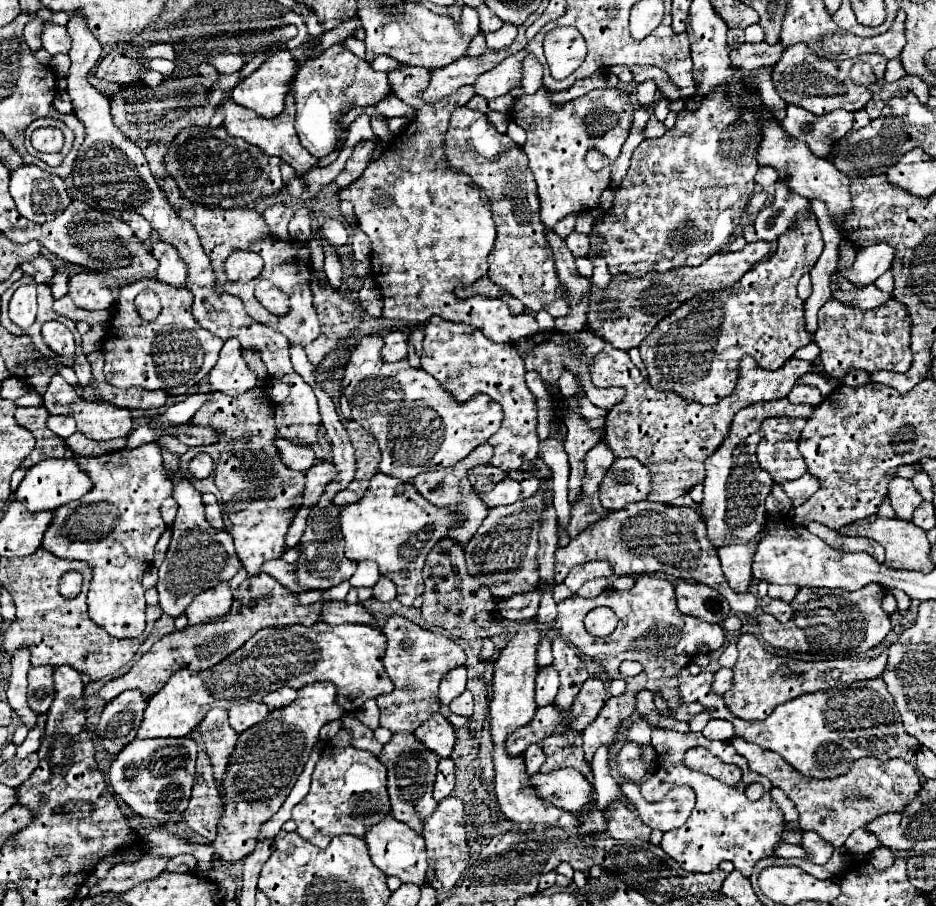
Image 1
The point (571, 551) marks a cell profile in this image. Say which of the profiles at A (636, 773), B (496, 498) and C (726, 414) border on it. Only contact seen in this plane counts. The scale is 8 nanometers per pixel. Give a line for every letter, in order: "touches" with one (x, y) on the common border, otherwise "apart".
A: apart
B: apart
C: touches (658, 501)

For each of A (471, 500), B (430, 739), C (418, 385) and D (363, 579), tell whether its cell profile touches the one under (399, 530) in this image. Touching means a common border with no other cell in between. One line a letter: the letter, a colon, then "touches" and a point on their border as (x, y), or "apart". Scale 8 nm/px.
A: touches (437, 505)
B: apart
C: touches (394, 477)
D: touches (372, 561)

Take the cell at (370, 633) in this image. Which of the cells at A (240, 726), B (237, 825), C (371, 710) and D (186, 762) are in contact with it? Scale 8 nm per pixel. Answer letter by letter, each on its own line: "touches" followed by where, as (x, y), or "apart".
A: touches (245, 700)
B: touches (336, 691)
C: touches (362, 705)
D: touches (162, 737)

